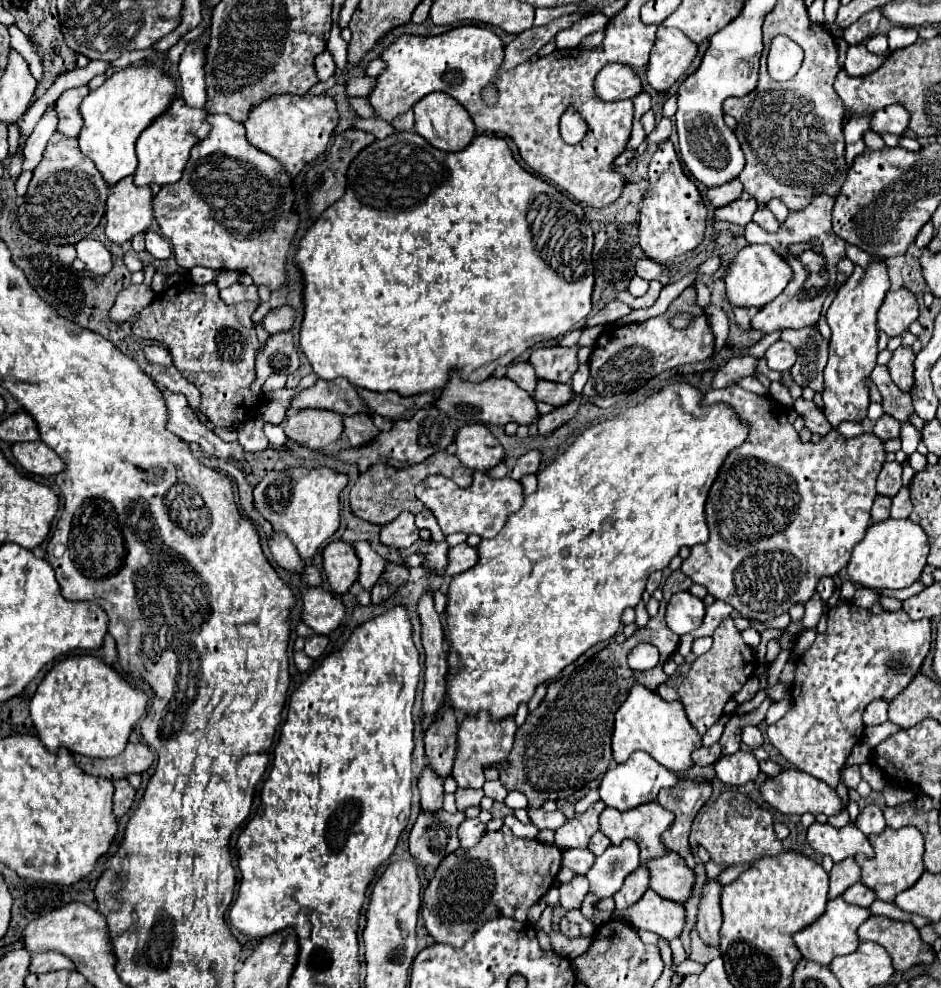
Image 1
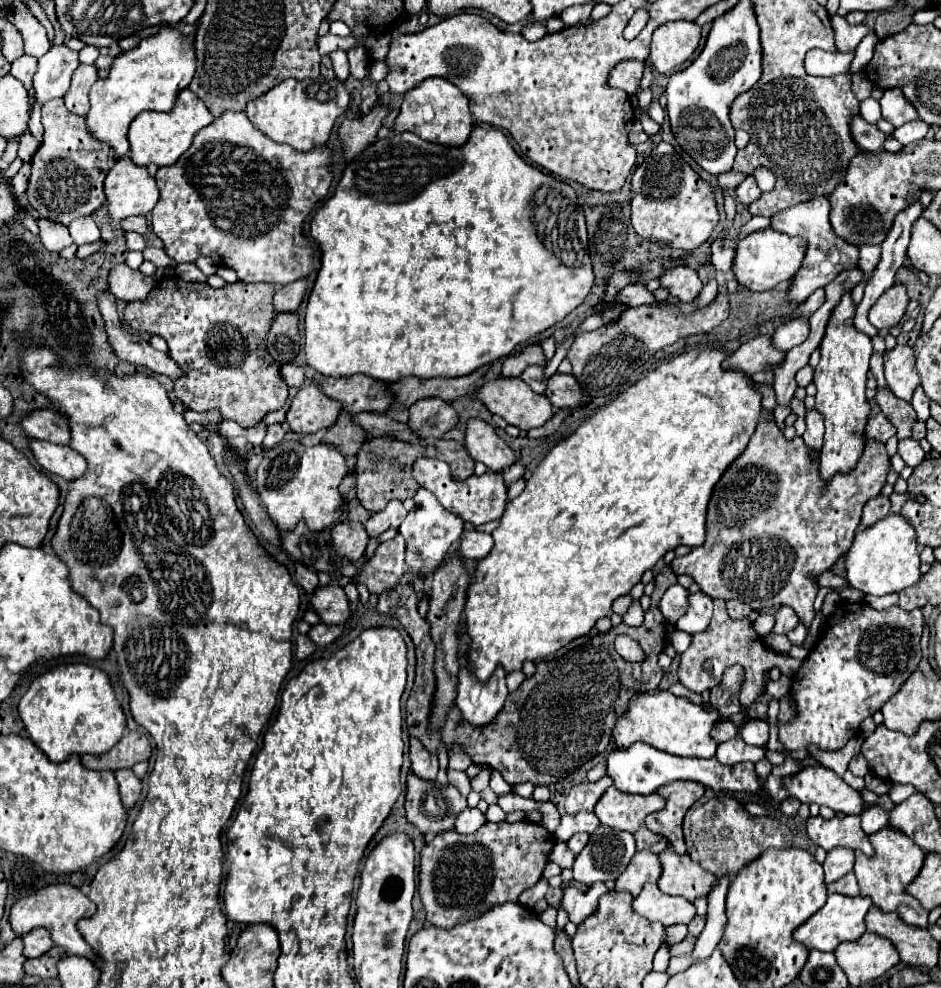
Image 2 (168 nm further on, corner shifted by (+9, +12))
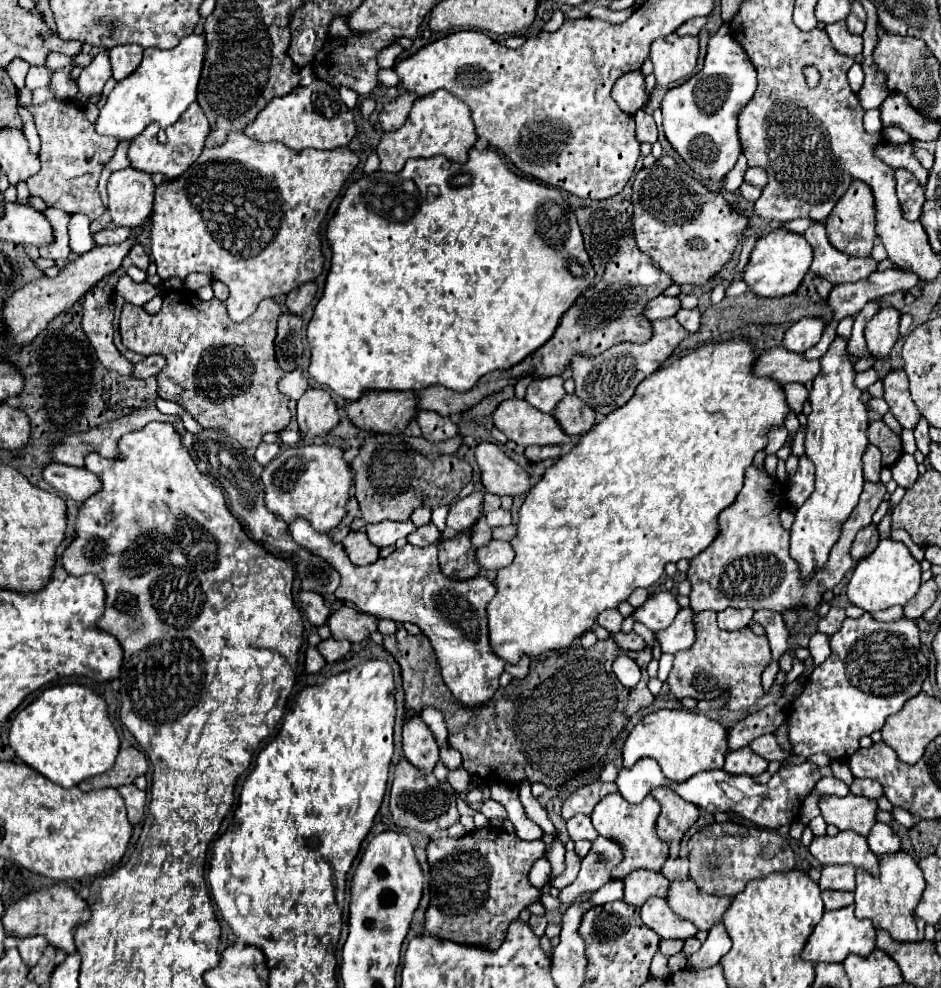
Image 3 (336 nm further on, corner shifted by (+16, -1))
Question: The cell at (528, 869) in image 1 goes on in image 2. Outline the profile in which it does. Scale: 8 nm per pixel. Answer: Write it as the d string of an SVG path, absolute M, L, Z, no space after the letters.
M517 821L517 823L485 823L479 831L471 835L459 835L457 831L443 831L437 833L421 851L421 883L419 883L419 893L423 907L427 911L427 921L431 925L449 929L457 923L471 921L481 917L485 911L503 905L507 901L517 901L519 895L533 887L543 873L543 867L549 859L549 853L555 845L555 837L539 823L529 823L529 821Z

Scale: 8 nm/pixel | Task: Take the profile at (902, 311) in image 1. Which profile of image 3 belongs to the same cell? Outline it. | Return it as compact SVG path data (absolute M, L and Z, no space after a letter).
M892 306L878 310L878 314L866 324L866 342L872 356L886 356L898 340L900 312Z

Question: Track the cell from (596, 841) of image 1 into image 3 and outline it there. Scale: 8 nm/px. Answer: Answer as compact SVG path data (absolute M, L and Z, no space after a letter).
M578 814L574 818L570 818L566 822L568 826L568 834L570 834L570 840L596 840L598 838L598 832L594 830L592 822L590 822L590 816L584 816L584 814Z

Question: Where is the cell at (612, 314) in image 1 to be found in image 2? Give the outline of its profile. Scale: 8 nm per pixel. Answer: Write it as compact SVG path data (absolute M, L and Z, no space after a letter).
M643 283L625 287L625 289L617 295L617 299L619 299L621 303L625 303L625 305L631 305L631 307L639 307L639 305L645 305L645 303L647 303L647 305L657 303L655 295L653 295Z

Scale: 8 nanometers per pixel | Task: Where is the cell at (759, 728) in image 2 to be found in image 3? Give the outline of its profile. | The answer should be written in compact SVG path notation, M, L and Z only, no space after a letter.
M772 734L760 736L760 738L752 740L750 748L752 748L758 756L762 756L762 758L766 758L766 760L780 760L780 762L782 762L782 760L788 758L788 756L782 752L782 748L778 746L778 742L776 742L776 738L774 738Z

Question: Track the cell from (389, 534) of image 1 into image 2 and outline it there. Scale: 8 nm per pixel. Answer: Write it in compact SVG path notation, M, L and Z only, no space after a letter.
M391 501L383 511L375 513L375 515L365 523L369 537L375 539L375 537L379 537L383 531L387 531L387 529L397 529L397 527L403 523L405 515L407 515L407 509L403 507L403 503L401 503L401 501Z

